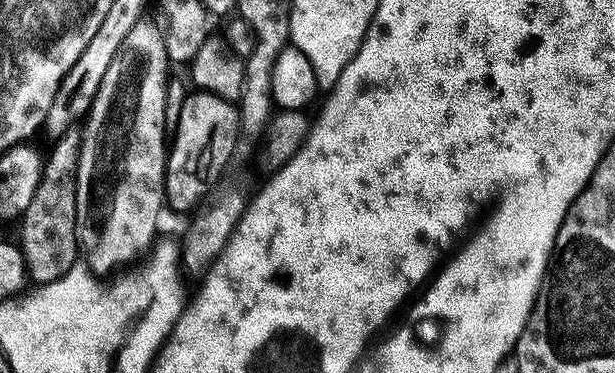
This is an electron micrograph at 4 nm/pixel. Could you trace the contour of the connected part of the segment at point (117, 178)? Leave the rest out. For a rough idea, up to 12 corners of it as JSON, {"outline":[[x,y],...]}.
{"outline":[[165,31],[127,32],[83,118],[75,232],[98,276],[166,205]]}

